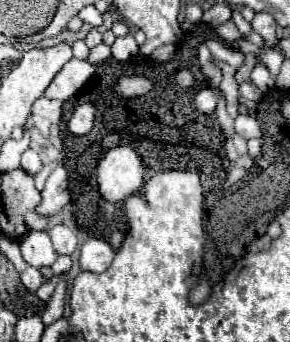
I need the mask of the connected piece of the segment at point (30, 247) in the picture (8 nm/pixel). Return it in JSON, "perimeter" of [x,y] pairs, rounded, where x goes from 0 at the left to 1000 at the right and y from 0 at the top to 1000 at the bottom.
{"perimeter":[[[103,675],[83,687],[83,699],[69,699],[69,734],[83,763],[110,781],[172,781],[200,751],[159,675]]]}

